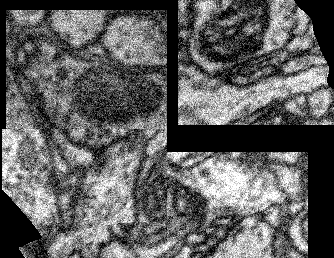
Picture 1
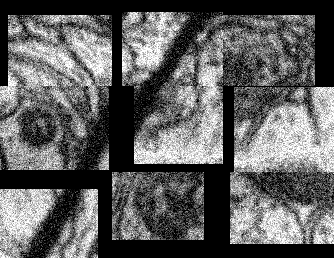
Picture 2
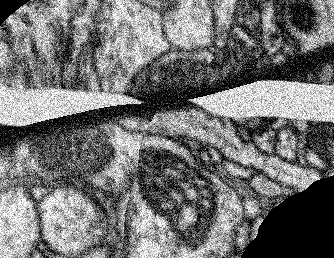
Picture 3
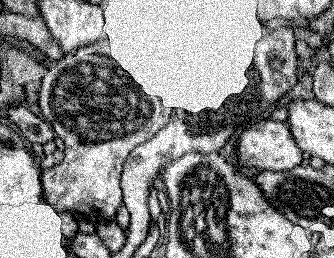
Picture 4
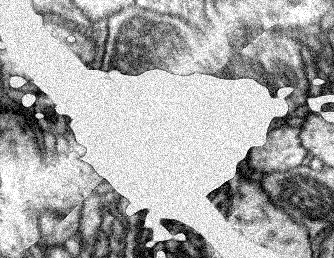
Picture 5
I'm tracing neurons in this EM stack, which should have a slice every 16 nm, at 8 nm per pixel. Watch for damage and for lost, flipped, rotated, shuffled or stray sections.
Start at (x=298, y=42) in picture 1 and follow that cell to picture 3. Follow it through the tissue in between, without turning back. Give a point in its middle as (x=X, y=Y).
(x=254, y=208)

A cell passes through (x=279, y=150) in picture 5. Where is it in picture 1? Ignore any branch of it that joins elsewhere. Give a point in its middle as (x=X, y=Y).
(x=135, y=42)

